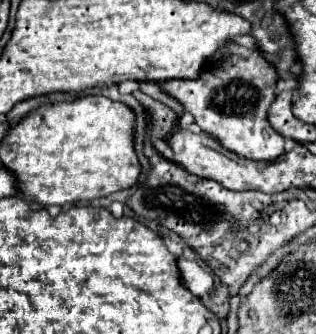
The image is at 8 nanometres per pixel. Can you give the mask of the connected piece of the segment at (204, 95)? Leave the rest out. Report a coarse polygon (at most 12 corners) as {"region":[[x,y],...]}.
{"region":[[234,43],[162,91],[224,149],[284,153],[266,113],[276,71]]}

